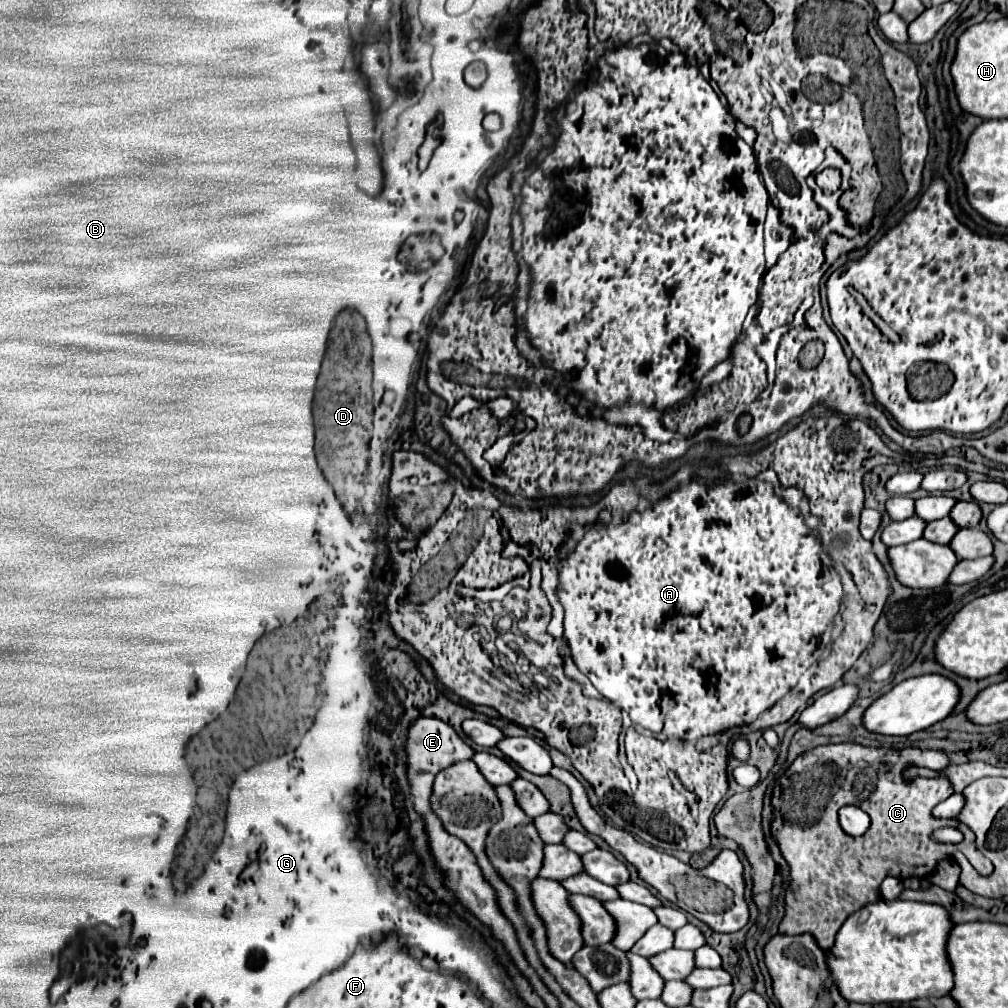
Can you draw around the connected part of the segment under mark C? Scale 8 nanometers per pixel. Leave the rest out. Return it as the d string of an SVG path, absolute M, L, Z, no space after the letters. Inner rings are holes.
M842 742L842 744L824 744L816 746L810 752L804 752L794 760L794 764L780 776L776 784L776 792L772 796L774 806L774 822L772 832L778 838L780 850L790 864L790 886L786 890L786 916L780 924L782 934L812 934L816 942L824 950L830 950L836 940L836 930L846 922L850 914L860 910L870 902L878 902L880 884L884 878L892 876L898 880L908 878L926 878L934 872L940 860L950 858L956 851L961 851L971 865L981 875L989 875L994 867L991 861L984 857L976 848L975 835L968 826L956 822L954 818L936 818L932 814L934 806L948 796L954 794L952 782L948 776L942 774L938 778L922 778L904 780L902 770L908 766L926 766L936 772L944 772L950 766L950 758L944 750L922 750L922 748L876 748L876 746L862 746L856 742ZM846 804L860 804L860 808L872 818L872 826L866 830L864 836L848 836L840 822L838 810ZM951 826L958 828L964 835L959 844L938 844L930 836L936 828Z

